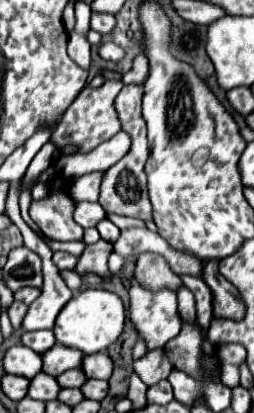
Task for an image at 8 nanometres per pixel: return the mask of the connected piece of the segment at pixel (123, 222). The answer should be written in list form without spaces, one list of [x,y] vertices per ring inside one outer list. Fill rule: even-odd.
[[[107,214],[107,218],[117,226],[117,228],[131,228],[131,226],[145,226],[143,220],[137,218],[127,218],[127,216],[117,216],[117,214]]]

